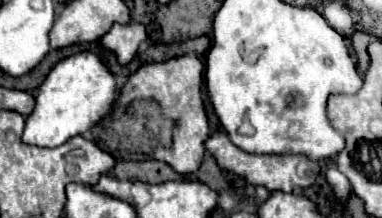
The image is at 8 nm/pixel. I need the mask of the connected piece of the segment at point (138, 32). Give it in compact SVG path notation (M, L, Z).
M130 21L126 25L120 25L120 23L114 23L112 29L102 35L102 45L110 51L116 53L118 61L122 65L126 65L128 61L132 61L132 57L136 55L138 51L138 45L146 39L146 29L142 23L138 21Z

